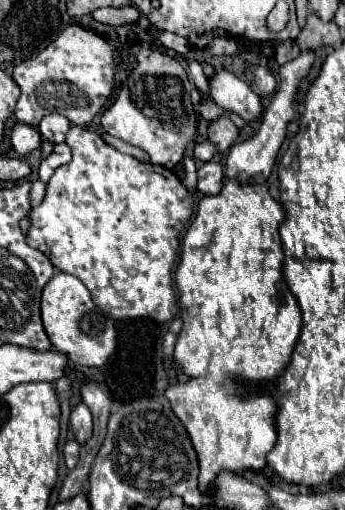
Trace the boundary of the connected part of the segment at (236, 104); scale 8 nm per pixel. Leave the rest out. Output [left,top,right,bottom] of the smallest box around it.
[208,70,262,122]

